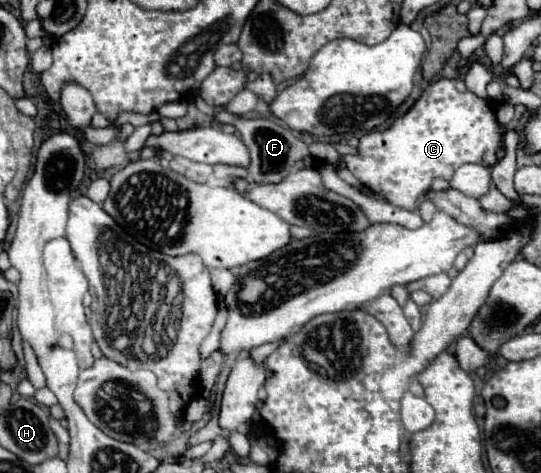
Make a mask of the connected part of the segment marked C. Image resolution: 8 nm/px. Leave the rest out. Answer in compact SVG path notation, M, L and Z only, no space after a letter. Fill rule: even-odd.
M441 77L429 83L421 97L413 103L413 107L393 121L393 125L385 131L369 131L359 139L357 153L343 155L339 161L347 165L347 169L363 183L373 189L373 193L381 195L385 201L415 211L417 203L427 197L431 183L435 179L451 179L457 167L465 163L477 163L485 167L495 167L499 157L497 151L503 147L503 127L497 123L497 111L491 101L481 99L471 91L457 91L453 79Z

